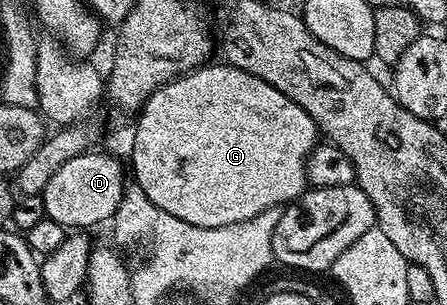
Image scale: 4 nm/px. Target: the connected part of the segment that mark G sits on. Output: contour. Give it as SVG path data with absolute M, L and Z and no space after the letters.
M209 62L203 68L195 68L192 72L187 72L184 76L179 76L177 80L171 80L169 84L163 86L150 97L139 113L140 121L134 124L136 133L134 134L134 150L130 157L130 172L134 175L134 182L166 214L174 214L174 218L182 218L182 222L190 222L190 226L202 226L203 228L213 228L214 226L230 226L238 222L246 222L258 214L262 214L271 208L287 206L300 199L309 187L308 182L308 157L316 149L318 143L318 129L314 118L298 106L282 90L274 90L270 82L262 82L254 74L246 70L238 70L233 64L227 62Z

